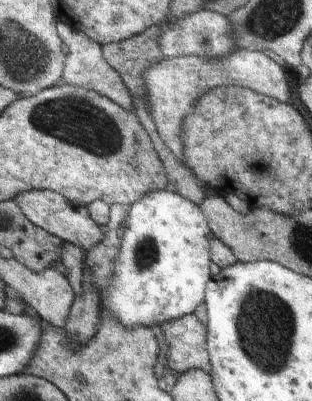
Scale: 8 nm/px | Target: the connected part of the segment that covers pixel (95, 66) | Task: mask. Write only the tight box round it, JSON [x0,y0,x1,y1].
[56,20,134,111]

